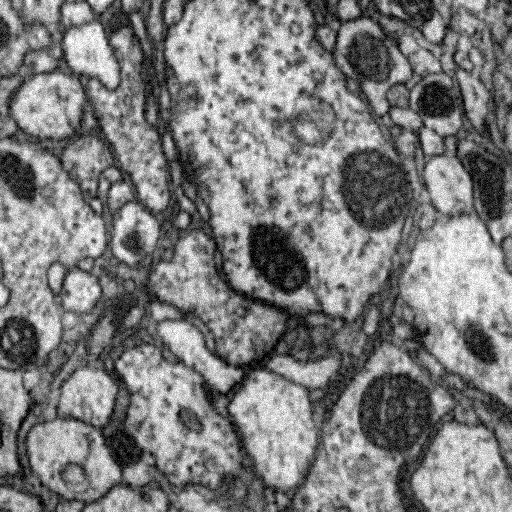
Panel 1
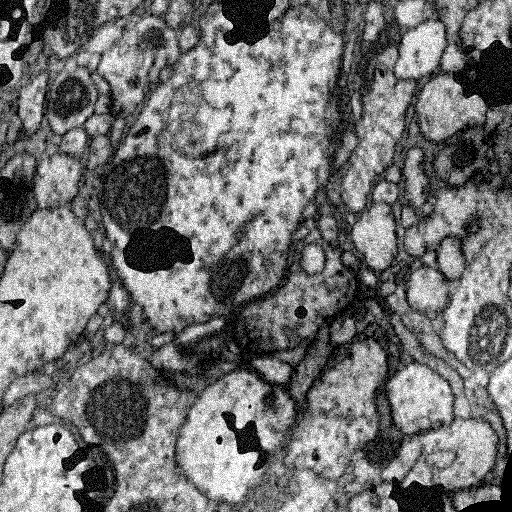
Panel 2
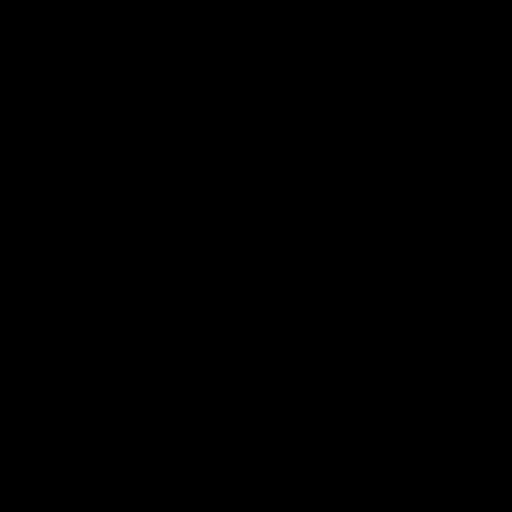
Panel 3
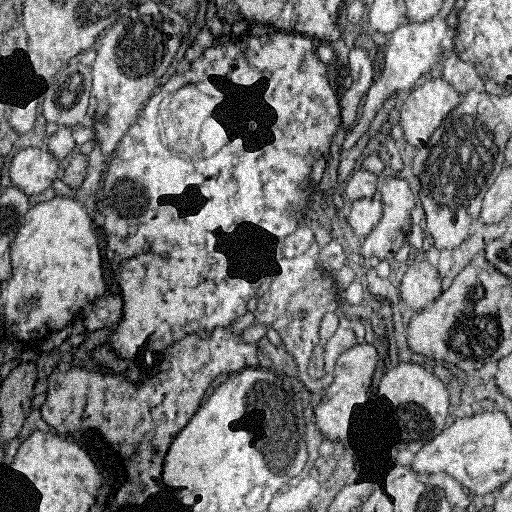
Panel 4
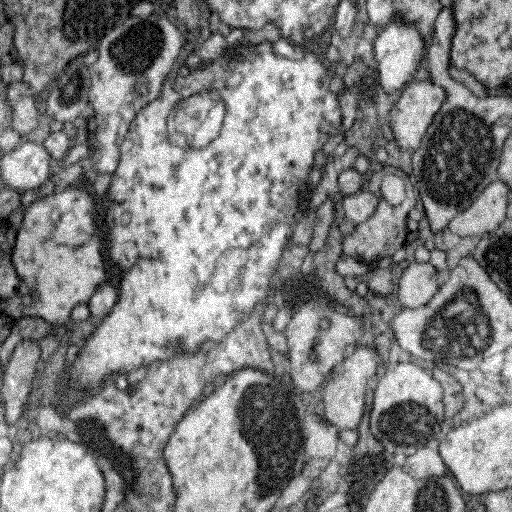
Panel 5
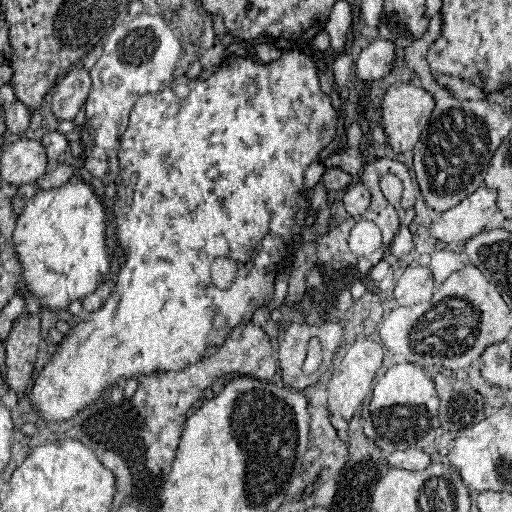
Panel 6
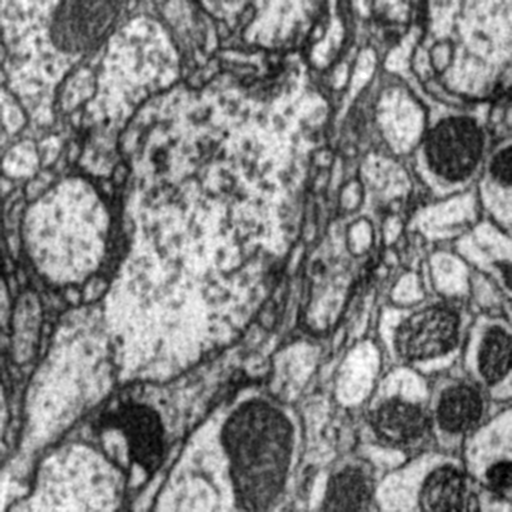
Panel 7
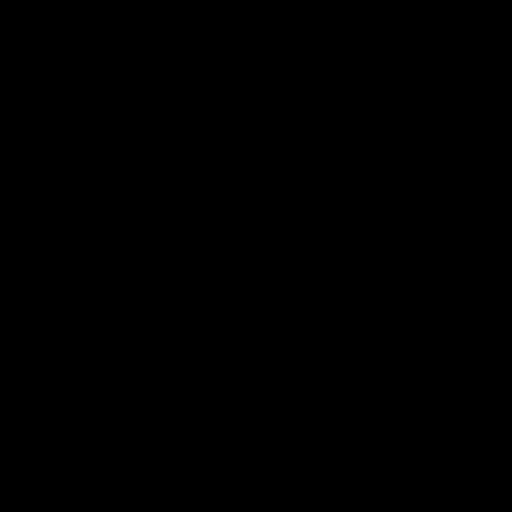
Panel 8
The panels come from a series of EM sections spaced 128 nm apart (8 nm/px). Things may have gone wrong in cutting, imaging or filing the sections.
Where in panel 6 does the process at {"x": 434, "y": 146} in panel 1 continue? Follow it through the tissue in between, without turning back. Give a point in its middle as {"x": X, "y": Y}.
{"x": 56, "y": 144}

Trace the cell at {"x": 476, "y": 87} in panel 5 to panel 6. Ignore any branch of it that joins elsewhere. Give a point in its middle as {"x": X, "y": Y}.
{"x": 459, "y": 89}

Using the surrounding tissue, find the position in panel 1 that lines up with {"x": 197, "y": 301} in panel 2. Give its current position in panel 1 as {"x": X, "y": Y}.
{"x": 314, "y": 301}

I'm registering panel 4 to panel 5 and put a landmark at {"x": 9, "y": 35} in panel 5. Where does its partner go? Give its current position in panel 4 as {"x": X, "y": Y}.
{"x": 9, "y": 35}

